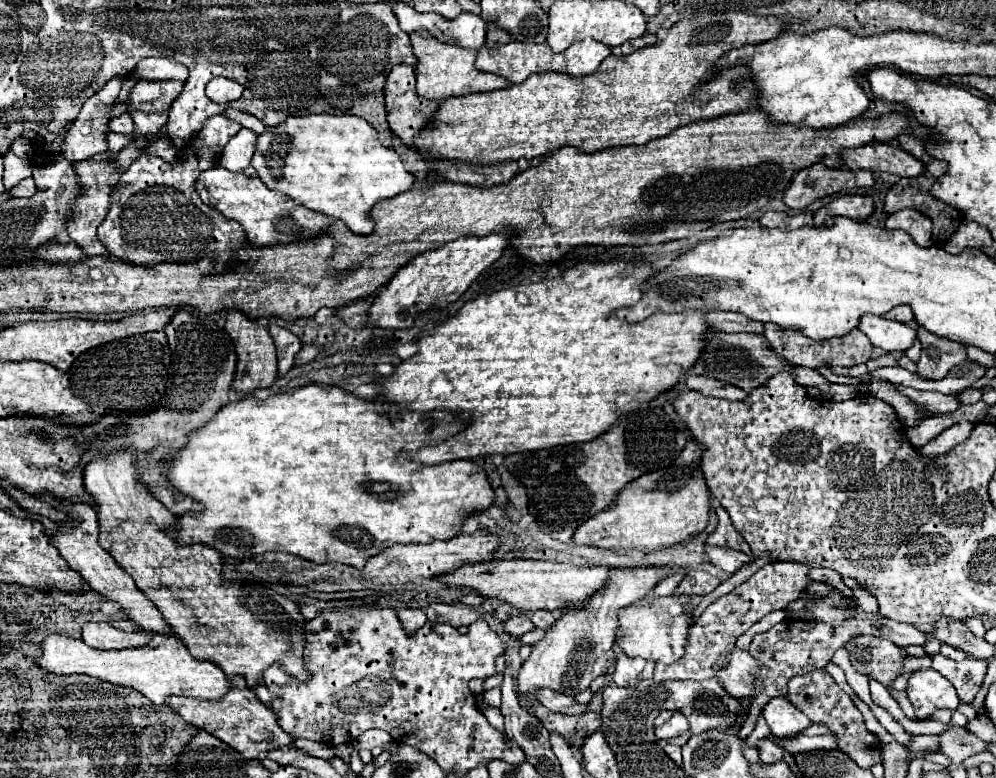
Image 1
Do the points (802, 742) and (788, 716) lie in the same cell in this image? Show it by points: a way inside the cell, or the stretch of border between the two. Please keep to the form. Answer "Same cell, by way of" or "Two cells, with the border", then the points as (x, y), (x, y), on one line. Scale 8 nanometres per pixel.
Two cells, with the border (772, 737), (793, 737), (795, 734), (798, 734), (799, 732), (802, 732), (803, 730), (809, 728), (809, 726), (811, 726), (812, 723)

